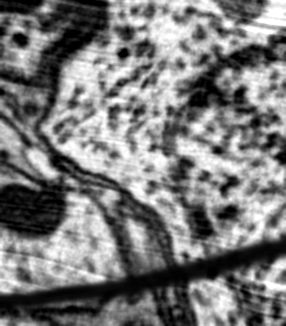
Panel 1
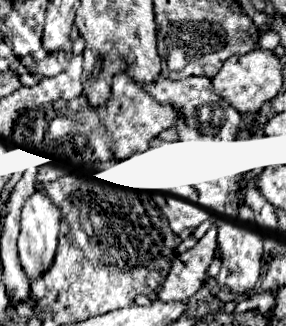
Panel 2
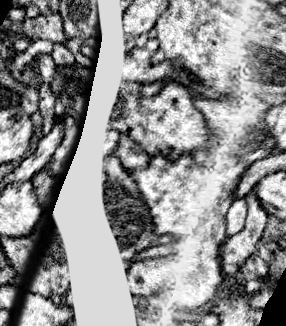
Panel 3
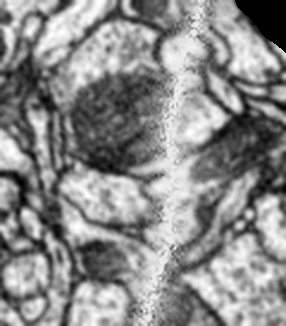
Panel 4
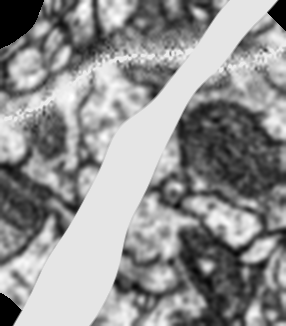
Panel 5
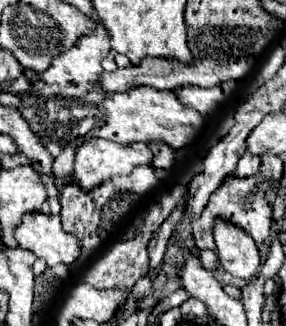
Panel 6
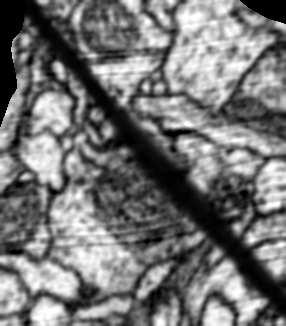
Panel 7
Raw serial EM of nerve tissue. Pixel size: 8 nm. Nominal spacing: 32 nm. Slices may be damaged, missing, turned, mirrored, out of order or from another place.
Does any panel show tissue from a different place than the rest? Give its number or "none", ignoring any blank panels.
1

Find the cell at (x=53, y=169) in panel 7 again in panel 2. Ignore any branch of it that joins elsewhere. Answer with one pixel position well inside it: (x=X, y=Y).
(x=40, y=227)

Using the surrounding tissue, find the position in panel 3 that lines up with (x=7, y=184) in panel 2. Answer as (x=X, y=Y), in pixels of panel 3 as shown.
(x=11, y=159)

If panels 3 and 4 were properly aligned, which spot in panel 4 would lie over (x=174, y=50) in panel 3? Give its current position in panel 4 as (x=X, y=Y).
(x=227, y=246)

